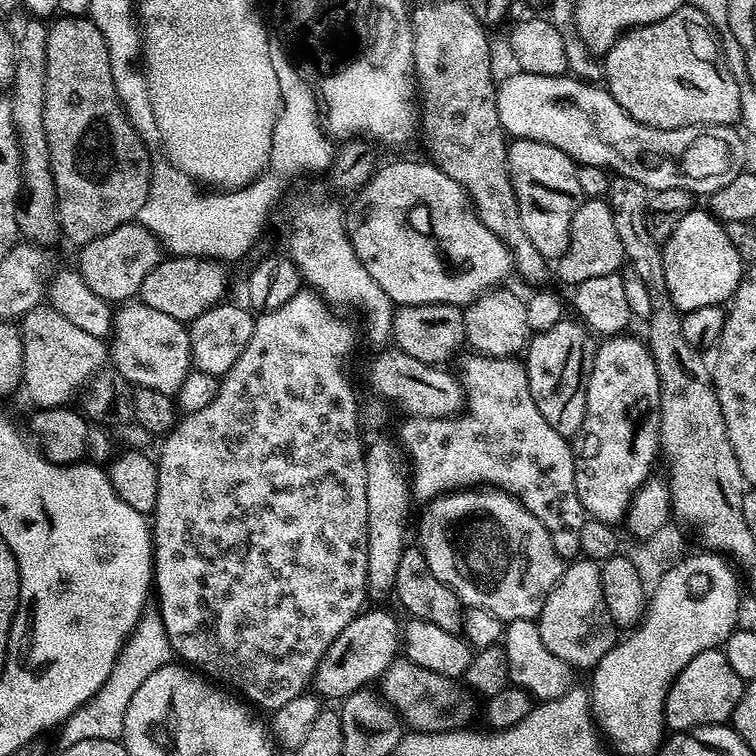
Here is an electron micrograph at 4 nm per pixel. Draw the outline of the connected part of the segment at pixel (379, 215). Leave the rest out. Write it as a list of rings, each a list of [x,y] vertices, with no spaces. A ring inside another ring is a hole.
[[[396,160],[393,164],[386,165],[385,168],[379,168],[377,167],[371,173],[367,183],[357,191],[361,192],[353,198],[352,205],[347,205],[346,223],[348,225],[348,237],[354,246],[354,254],[358,254],[362,266],[366,266],[366,274],[370,274],[370,278],[374,278],[374,282],[378,282],[378,286],[393,305],[450,304],[467,306],[485,293],[503,285],[500,283],[508,275],[510,277],[513,275],[512,256],[508,253],[508,248],[480,221],[479,213],[472,207],[472,199],[464,193],[462,186],[458,186],[458,182],[454,182],[454,178],[442,174],[442,170],[435,164],[431,162],[423,164],[420,160]]]

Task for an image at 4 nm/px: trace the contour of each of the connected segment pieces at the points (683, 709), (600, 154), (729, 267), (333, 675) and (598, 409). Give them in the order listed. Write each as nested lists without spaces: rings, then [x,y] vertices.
[[[720,648],[695,656],[676,675],[664,699],[664,723],[673,733],[690,732],[707,724],[728,724],[744,693],[746,681],[738,678]]]
[[[519,70],[513,73],[513,76],[499,81],[496,89],[500,127],[509,137],[546,142],[562,150],[562,154],[576,161],[577,165],[598,166],[617,176],[633,179],[652,192],[678,190],[690,192],[696,198],[710,198],[746,170],[745,137],[739,131],[736,133],[735,127],[726,124],[695,124],[685,128],[651,128],[628,116],[626,110],[622,110],[622,106],[618,106],[616,99],[610,95],[607,87],[587,88],[583,79],[569,74],[538,76]]]
[[[708,210],[686,212],[675,224],[676,229],[669,234],[668,241],[663,242],[662,251],[666,286],[676,307],[685,313],[731,301],[746,265],[738,258],[738,250],[734,250],[734,242],[730,242],[724,224]]]
[[[369,607],[354,617],[330,642],[330,650],[318,662],[314,677],[314,688],[321,697],[340,702],[345,696],[350,696],[360,689],[367,689],[371,680],[379,681],[386,669],[397,659],[402,648],[402,624],[396,621],[388,612],[380,608]]]
[[[621,334],[603,341],[596,349],[595,356],[592,357],[592,369],[588,375],[588,389],[586,390],[586,410],[584,411],[584,421],[582,426],[576,431],[574,439],[571,441],[572,457],[574,458],[574,486],[578,490],[578,498],[582,502],[585,513],[591,519],[601,520],[607,524],[616,526],[625,519],[628,507],[632,504],[632,496],[649,479],[652,463],[658,460],[658,449],[660,448],[660,375],[654,366],[654,358],[650,354],[647,343],[643,339],[635,340],[629,334]]]

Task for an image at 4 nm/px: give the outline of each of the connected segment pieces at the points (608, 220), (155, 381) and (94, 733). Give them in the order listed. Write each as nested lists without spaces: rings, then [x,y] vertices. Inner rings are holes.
[[[585,199],[578,210],[574,210],[574,218],[570,222],[570,242],[559,260],[555,261],[555,275],[560,275],[561,282],[567,286],[575,286],[586,282],[586,278],[602,278],[602,274],[620,272],[625,264],[621,239],[618,238],[607,199]]]
[[[124,302],[115,309],[112,331],[110,333],[110,364],[117,374],[136,388],[149,388],[170,397],[179,393],[182,382],[193,367],[190,354],[190,338],[185,321],[178,318],[169,318],[159,310],[139,302]]]
[[[152,610],[145,611],[136,624],[136,629],[122,646],[114,662],[114,670],[110,670],[110,678],[106,678],[106,682],[102,682],[99,690],[82,706],[78,706],[78,710],[74,710],[74,714],[70,714],[70,718],[60,725],[59,747],[69,748],[74,746],[74,742],[86,742],[90,738],[120,740],[124,735],[126,706],[130,706],[130,698],[134,698],[138,686],[142,686],[142,682],[150,678],[150,674],[163,668],[173,659],[173,656],[172,647],[166,638],[159,615]]]

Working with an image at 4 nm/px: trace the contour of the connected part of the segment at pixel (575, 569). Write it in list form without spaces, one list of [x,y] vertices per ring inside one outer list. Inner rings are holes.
[[[580,558],[565,567],[560,581],[542,606],[538,627],[546,650],[550,650],[550,654],[558,654],[558,658],[576,670],[595,668],[596,663],[612,649],[614,625],[602,598],[600,569],[593,561]]]

